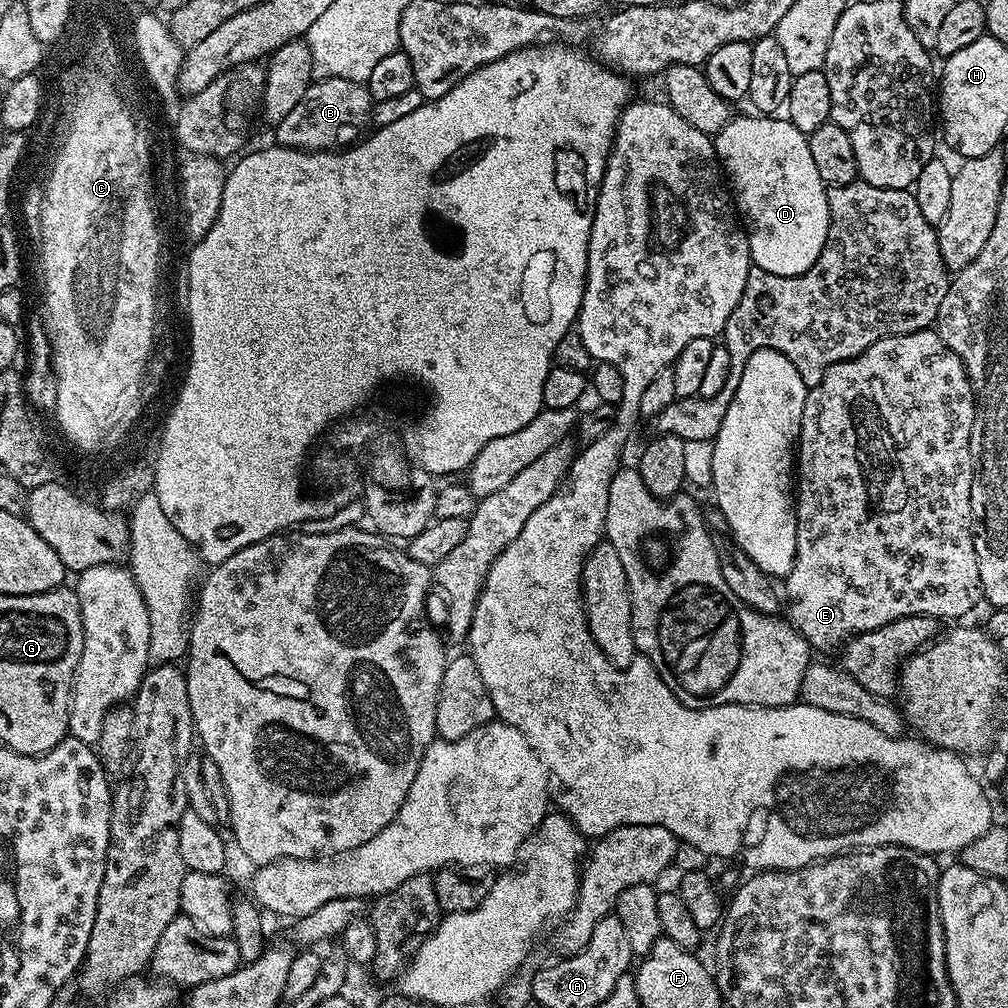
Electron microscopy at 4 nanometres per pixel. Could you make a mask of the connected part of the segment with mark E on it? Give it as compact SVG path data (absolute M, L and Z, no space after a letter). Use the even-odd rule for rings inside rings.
M923 328L920 332L914 334L902 334L901 336L891 336L890 338L882 338L878 342L874 342L874 346L870 346L862 354L858 354L852 360L843 360L834 366L830 366L830 370L826 370L826 378L822 378L822 382L818 382L818 386L808 389L808 397L806 398L806 406L802 410L802 426L800 427L800 438L798 441L798 459L795 461L794 468L798 473L798 479L794 484L794 503L796 506L796 557L794 558L794 566L790 570L790 574L783 577L784 584L783 595L786 597L786 613L787 619L793 628L803 636L806 643L813 649L816 648L820 652L828 652L831 648L839 649L841 645L852 639L852 637L869 632L870 630L878 630L882 626L886 626L890 622L894 622L898 618L906 618L907 616L935 616L937 618L945 618L944 616L964 616L967 612L972 612L976 608L976 603L981 603L984 595L984 587L982 586L982 578L978 578L978 554L974 554L974 546L972 545L972 511L970 510L970 486L972 485L972 455L970 454L970 434L972 433L972 420L976 417L976 395L970 386L970 378L964 369L964 363L958 358L958 354L954 354L954 350L950 350L946 346L946 342L942 342L942 338L932 328Z

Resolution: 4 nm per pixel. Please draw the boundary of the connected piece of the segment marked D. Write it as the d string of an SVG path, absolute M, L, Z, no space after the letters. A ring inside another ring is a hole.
M772 114L751 115L733 115L728 124L715 133L716 159L720 161L723 175L730 185L739 215L752 223L748 232L748 245L752 251L753 265L770 274L800 276L810 270L814 262L818 262L818 254L822 254L822 246L826 246L830 222L828 188L822 174L818 174L818 166L814 166L805 133L799 132L786 118L777 118Z

